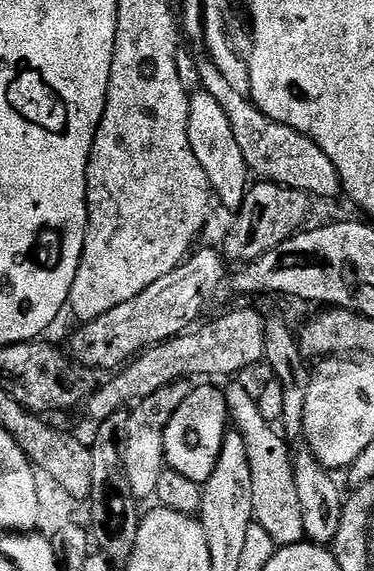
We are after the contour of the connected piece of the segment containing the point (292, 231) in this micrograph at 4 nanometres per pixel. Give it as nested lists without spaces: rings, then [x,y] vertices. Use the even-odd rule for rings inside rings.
[[[263,180],[254,182],[248,188],[242,205],[236,210],[235,229],[223,229],[219,233],[220,243],[227,245],[226,260],[230,264],[255,262],[264,253],[298,234],[306,224],[304,222],[311,211],[311,203],[312,198],[303,191],[289,190]]]

